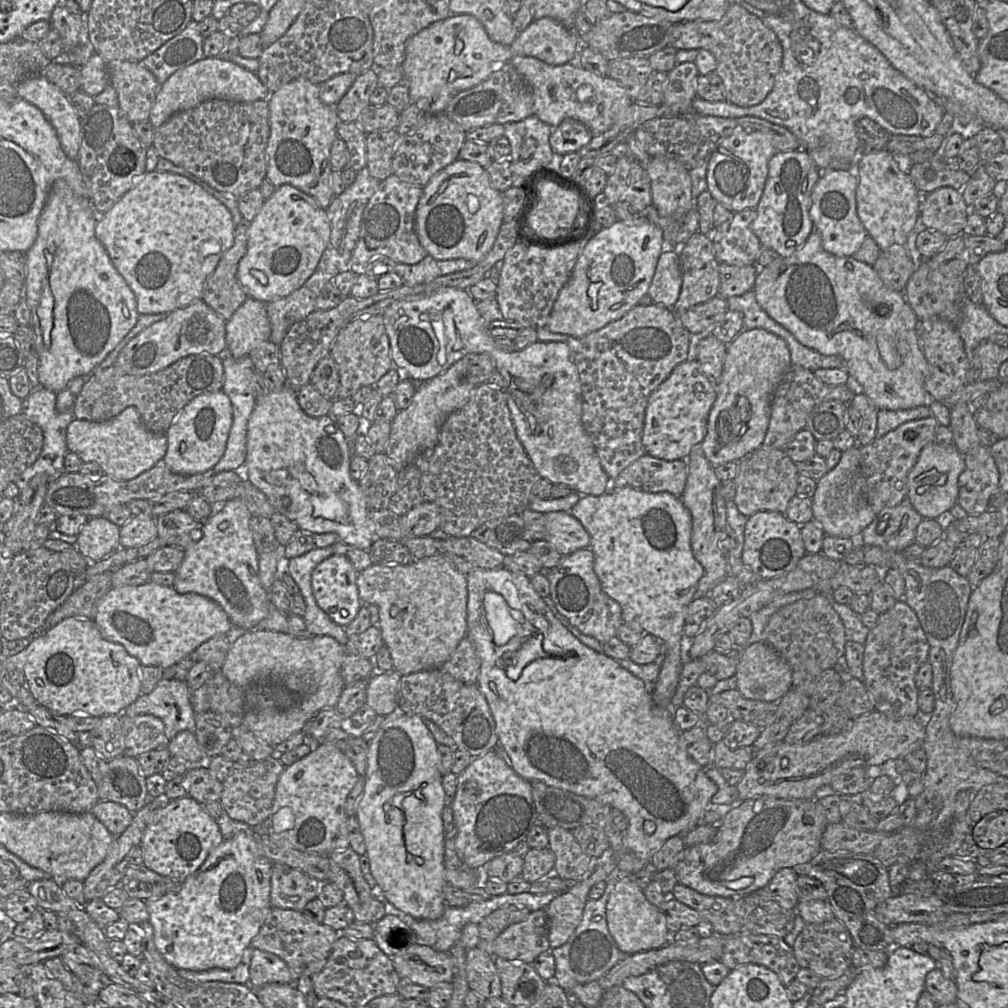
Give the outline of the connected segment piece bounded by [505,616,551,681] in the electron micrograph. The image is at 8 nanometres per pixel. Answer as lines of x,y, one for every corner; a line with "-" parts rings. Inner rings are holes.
519,616
519,620
514,621
514,631
516,633
516,636
512,638
512,642
509,644
509,651
510,656
506,657
505,660
507,661
506,665
506,675
513,681
516,681
519,679
523,669
530,665
532,662
542,659
546,656
551,656
547,654
543,649
543,635
542,633
535,628
529,621
525,621
523,617

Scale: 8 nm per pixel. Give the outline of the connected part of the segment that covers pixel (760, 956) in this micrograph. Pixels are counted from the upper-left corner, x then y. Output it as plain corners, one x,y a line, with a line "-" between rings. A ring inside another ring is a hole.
726,935
720,962
729,970
745,964
764,966
776,973
785,987
800,970
793,948
782,938
767,935

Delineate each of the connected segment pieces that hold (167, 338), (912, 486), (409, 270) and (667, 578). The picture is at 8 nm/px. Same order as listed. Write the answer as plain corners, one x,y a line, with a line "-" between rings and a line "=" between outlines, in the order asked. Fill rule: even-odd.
199,299
186,307
170,312
164,319
153,323
137,334
121,350
114,365
126,374
142,376
163,370
184,357
202,353
218,355
226,348
226,321
210,308
203,299
=
932,442
926,445
917,462
908,474
908,493
913,508
925,519
944,519
948,518
950,509
957,504
958,500
958,477
965,469
964,455
962,455
954,445
943,447
=
428,254
419,263
414,265
398,263
394,271
401,276
404,285
416,286
440,276
471,269
476,263
463,258
437,260
=
626,486
610,488
598,496
582,495
569,512
590,535
595,573
604,593
621,606
623,622
664,641
666,652
652,698
657,705
667,706
683,667
681,640
686,609
704,574
691,548
690,511
681,498
669,492
649,493

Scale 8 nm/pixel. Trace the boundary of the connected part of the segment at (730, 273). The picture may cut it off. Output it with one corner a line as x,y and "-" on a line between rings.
720,264
720,287
716,297
728,299
733,296
740,296
748,291
753,291
756,277
758,275
757,265
733,266

